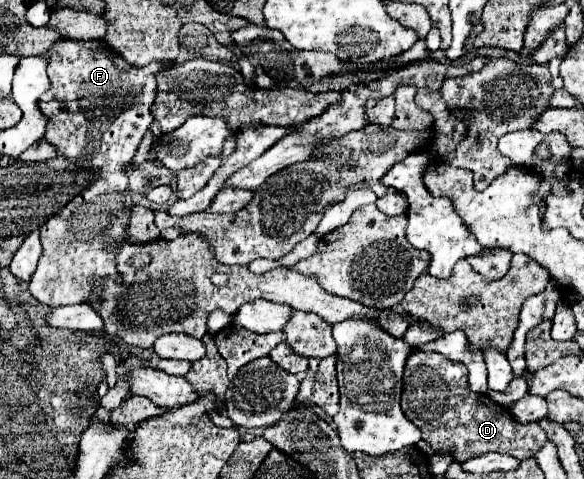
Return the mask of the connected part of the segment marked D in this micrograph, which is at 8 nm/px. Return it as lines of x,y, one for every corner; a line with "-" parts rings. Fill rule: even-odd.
413,350
409,354
403,370
401,408
403,414
423,432
423,440
429,442
435,452
453,450
457,462
487,452
505,452
525,460
533,458
537,448
547,440
539,422
519,424
507,408
493,404
489,396
469,392
465,364
453,362
437,352

